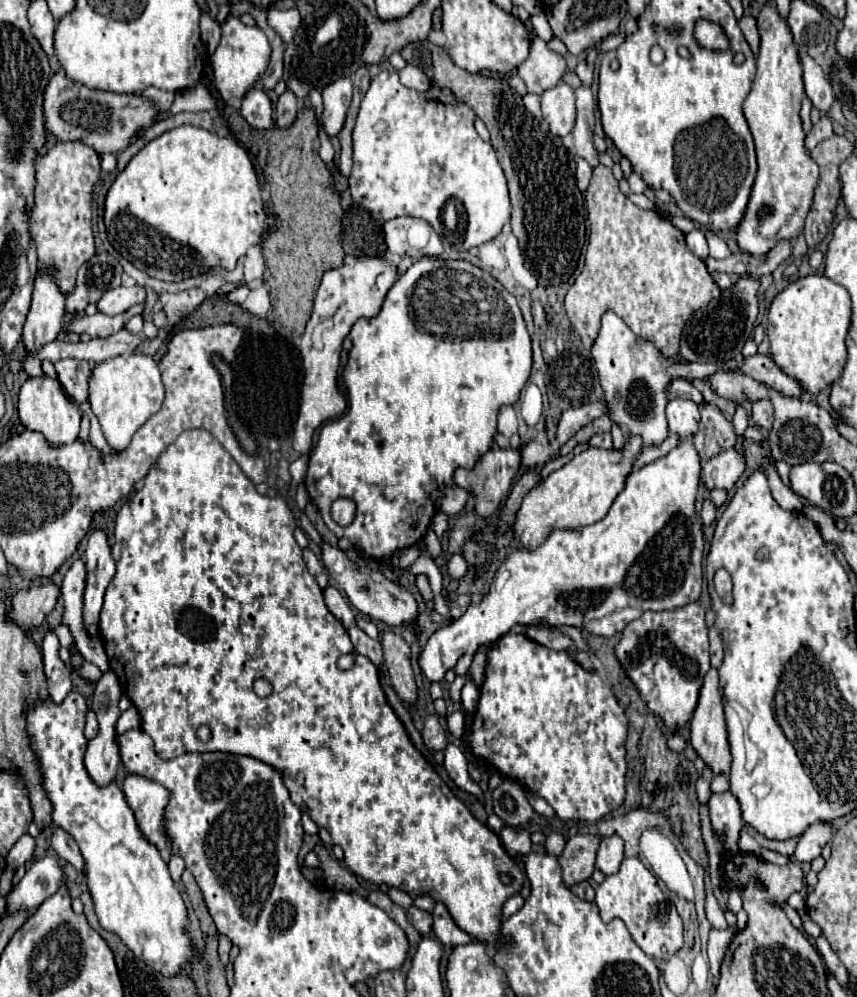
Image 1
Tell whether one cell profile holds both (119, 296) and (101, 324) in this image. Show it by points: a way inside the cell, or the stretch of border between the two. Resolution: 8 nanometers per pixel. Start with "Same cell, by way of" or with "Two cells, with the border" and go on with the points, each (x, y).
Two cells, with the border (99, 312), (111, 316), (119, 315), (134, 305), (144, 303)

